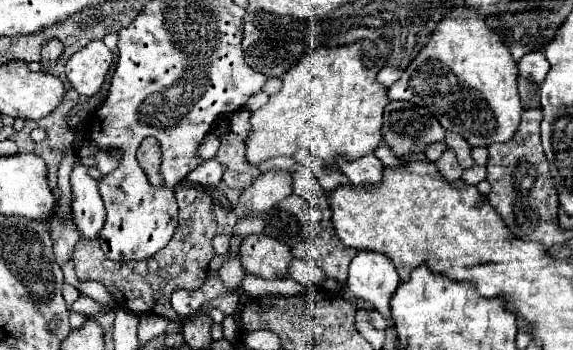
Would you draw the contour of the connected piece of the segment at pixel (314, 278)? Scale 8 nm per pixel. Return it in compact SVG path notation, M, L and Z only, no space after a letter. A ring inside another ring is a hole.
M294 259L294 263L290 265L290 277L304 287L306 285L322 285L326 281L326 275L320 267L310 265L302 259Z

